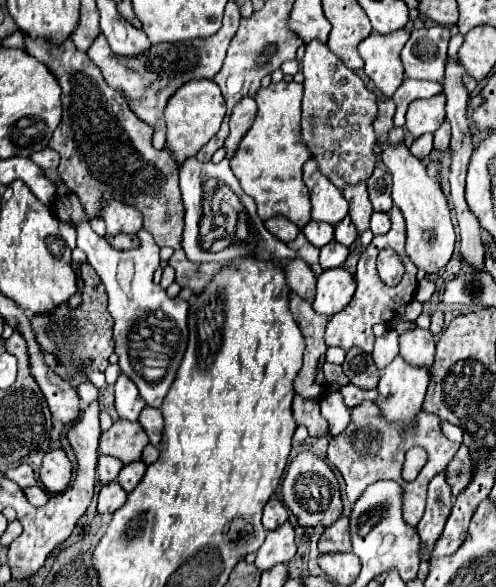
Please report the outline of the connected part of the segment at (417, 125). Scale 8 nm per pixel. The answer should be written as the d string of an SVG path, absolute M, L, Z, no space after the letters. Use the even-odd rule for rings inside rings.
M444 93L430 99L416 99L406 113L406 129L420 137L424 133L434 133L444 123Z

